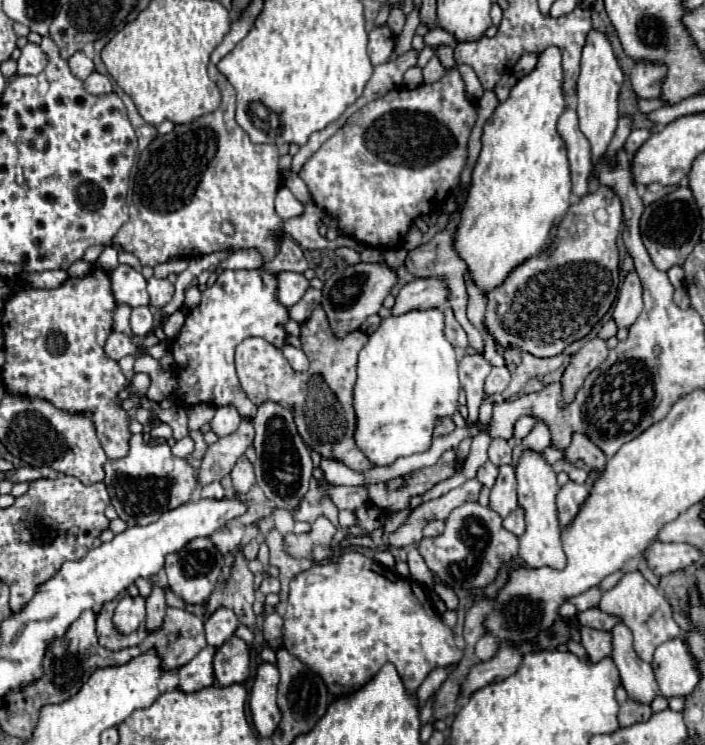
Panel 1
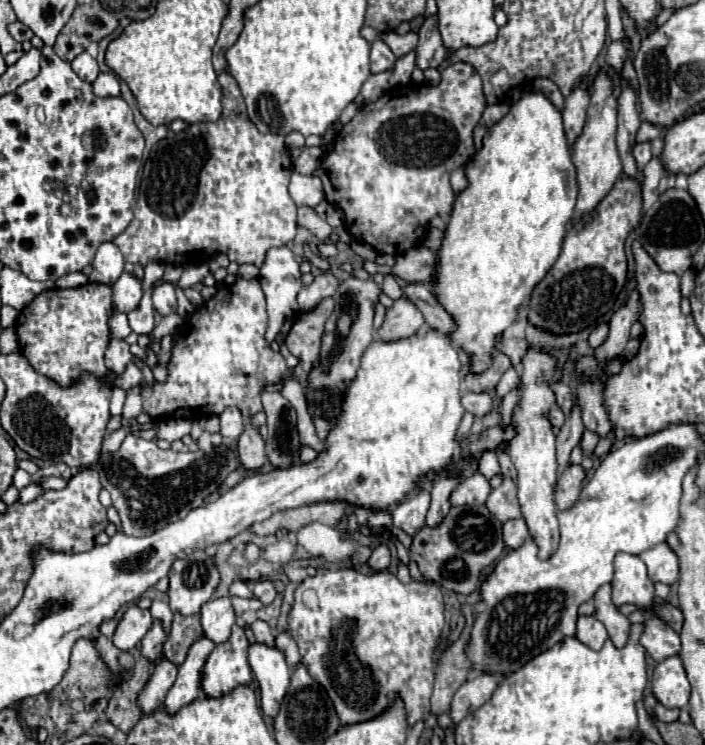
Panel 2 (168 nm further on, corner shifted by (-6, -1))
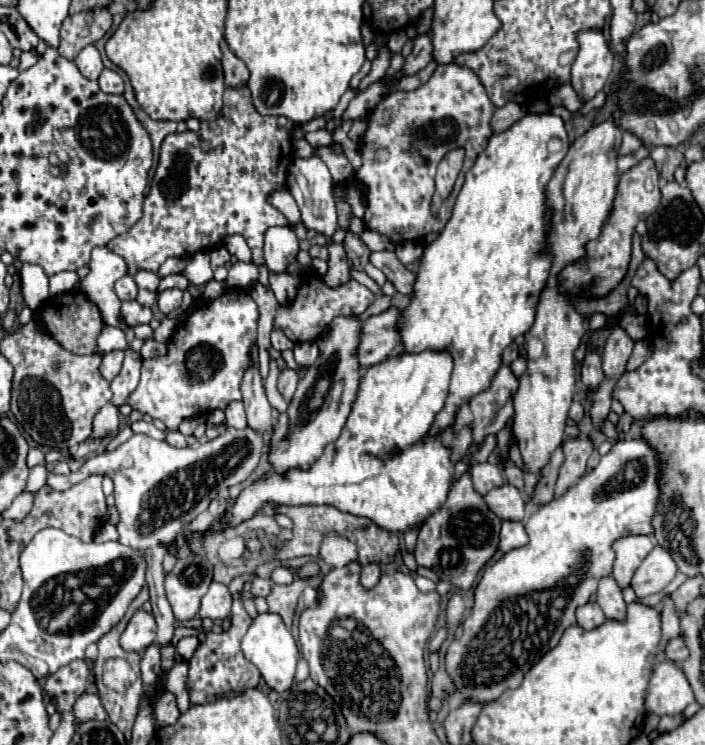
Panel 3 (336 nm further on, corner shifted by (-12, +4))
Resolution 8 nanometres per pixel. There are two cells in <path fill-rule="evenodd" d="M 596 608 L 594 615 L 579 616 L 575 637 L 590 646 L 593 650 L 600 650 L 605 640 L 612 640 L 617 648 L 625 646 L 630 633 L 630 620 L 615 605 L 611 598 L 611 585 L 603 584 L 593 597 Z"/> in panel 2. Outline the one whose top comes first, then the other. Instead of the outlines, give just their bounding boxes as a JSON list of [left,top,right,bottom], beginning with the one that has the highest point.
[[593,584,630,648],[575,615,609,650]]

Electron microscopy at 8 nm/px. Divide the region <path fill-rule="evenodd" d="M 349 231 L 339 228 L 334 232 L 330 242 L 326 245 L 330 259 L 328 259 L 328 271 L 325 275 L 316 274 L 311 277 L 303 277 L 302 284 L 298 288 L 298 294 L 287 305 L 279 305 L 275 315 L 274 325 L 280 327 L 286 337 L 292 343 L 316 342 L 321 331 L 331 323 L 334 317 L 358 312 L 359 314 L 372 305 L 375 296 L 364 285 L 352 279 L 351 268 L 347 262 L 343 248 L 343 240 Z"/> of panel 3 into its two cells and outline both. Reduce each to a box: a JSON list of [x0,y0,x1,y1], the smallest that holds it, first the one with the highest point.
[[319,228,352,288],[274,274,375,344]]

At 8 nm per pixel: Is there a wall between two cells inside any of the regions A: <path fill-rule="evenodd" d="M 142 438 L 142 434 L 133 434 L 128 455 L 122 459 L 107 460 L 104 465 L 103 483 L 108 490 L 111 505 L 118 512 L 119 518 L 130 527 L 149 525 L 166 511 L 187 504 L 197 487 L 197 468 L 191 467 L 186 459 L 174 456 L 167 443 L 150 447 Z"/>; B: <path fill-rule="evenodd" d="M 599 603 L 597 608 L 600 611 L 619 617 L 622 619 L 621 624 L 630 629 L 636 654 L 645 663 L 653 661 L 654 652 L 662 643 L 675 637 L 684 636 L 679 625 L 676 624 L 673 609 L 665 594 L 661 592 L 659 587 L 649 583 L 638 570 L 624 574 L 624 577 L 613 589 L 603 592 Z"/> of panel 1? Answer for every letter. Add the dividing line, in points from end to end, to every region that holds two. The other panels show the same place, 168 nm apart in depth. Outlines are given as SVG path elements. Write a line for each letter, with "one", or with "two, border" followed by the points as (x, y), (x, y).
A: one
B: one

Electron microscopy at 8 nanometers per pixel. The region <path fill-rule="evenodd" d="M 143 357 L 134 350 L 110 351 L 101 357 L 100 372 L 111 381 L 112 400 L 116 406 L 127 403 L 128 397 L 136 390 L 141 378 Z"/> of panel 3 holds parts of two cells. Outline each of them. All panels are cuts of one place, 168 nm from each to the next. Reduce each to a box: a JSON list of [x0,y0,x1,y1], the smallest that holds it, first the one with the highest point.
[[111,350,143,406],[100,351,125,381]]

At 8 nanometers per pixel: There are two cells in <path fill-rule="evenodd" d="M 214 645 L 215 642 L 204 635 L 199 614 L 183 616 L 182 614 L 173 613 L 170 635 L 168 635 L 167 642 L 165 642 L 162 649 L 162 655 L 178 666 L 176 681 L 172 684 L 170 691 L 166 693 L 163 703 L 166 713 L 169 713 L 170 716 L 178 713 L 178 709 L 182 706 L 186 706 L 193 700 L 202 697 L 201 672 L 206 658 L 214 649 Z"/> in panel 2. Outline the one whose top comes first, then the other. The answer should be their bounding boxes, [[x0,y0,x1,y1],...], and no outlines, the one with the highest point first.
[[162,613,203,666],[164,635,215,716]]

